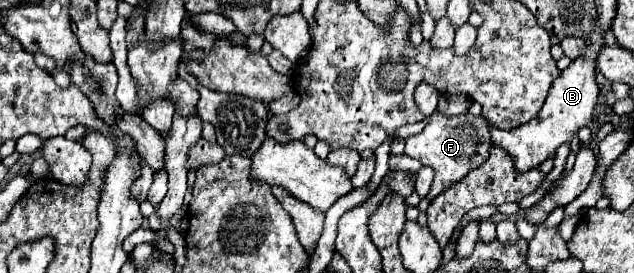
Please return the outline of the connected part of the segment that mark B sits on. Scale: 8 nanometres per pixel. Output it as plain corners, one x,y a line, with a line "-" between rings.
596,32
588,38
586,52
580,58
576,58
554,80
550,94
548,94
538,118
514,128
514,130
500,130
500,128
490,126
492,142
500,144
504,150
508,150
512,154
516,170
524,172
524,170
530,170
530,168
542,164
548,156
552,156
556,152
556,148
560,144
570,142
576,136
578,128
592,124
594,108
598,102
598,86
596,86
596,78
594,78
594,60
596,60
596,54
600,48
602,48
602,34

